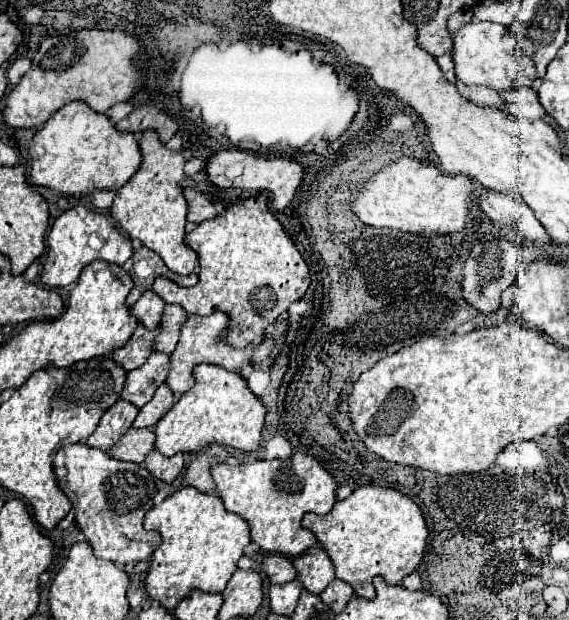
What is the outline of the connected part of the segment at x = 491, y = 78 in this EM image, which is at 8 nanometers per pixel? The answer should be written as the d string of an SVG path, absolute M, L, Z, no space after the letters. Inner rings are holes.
M470 21L464 27L452 35L452 59L454 59L454 71L456 79L466 85L486 85L496 91L510 89L516 85L530 87L538 83L534 77L534 61L528 57L516 55L516 43L518 39L512 35L510 29L506 29L500 23L484 23L484 21Z

